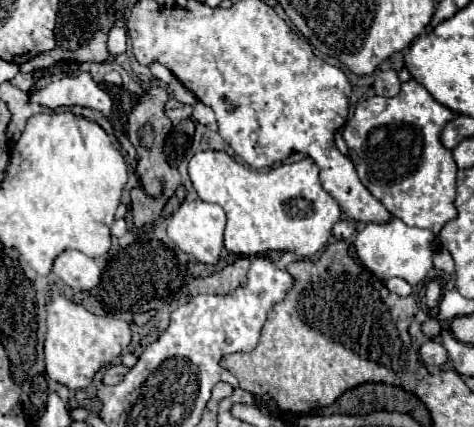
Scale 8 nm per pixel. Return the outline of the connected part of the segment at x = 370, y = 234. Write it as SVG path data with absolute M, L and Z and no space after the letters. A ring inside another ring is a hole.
M391 217L387 223L367 223L357 233L355 247L357 247L357 255L361 263L377 277L381 277L383 281L391 277L399 277L415 287L433 269L433 253L437 251L435 241L437 237L431 229L407 227L401 219Z

